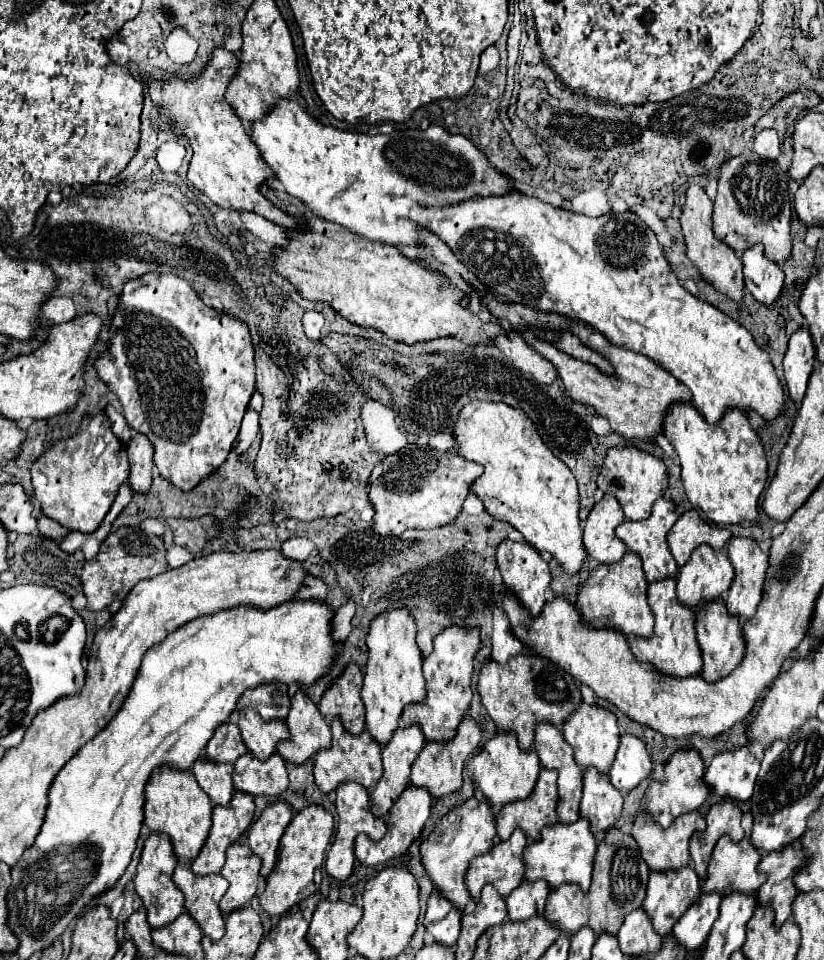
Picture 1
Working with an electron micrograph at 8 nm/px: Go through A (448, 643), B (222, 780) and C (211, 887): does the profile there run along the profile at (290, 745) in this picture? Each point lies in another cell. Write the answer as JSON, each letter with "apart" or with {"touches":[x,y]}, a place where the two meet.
{"A":"apart","B":"apart","C":"apart"}

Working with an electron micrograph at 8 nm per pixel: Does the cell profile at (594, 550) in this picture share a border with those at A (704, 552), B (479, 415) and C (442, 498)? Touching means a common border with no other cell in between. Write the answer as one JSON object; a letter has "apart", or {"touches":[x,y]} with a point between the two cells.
{"A":"apart","B":{"touches":[582,540]},"C":"apart"}

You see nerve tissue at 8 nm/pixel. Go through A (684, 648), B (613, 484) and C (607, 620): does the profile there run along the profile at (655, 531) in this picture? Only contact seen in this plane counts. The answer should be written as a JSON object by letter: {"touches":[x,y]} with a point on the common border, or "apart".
{"A":{"touches":[662,578]},"B":{"touches":[650,513]},"C":{"touches":[641,563]}}

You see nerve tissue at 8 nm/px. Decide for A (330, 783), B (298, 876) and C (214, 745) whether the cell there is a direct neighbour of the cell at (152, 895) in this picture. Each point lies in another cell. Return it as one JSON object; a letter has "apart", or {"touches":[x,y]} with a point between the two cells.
{"A":"apart","B":"apart","C":"apart"}

